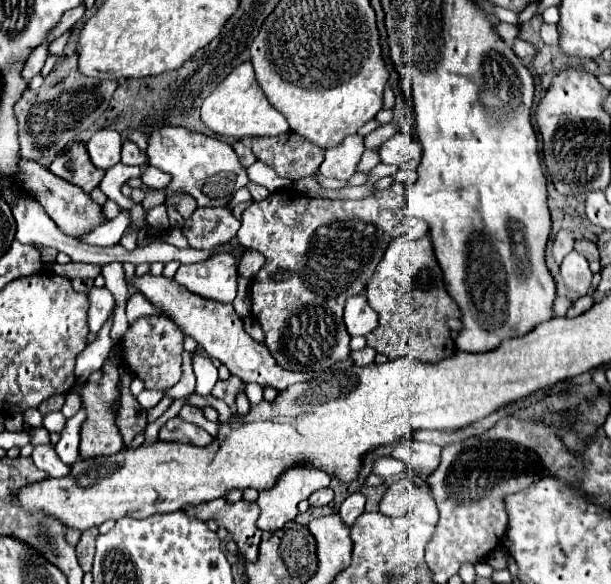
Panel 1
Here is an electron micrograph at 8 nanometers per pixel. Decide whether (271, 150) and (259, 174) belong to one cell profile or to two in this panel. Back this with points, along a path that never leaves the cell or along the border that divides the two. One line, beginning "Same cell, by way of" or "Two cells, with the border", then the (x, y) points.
Two cells, with the border (256, 161), (262, 162), (264, 165), (270, 166), (281, 178), (284, 178), (288, 181), (292, 181), (293, 184)

